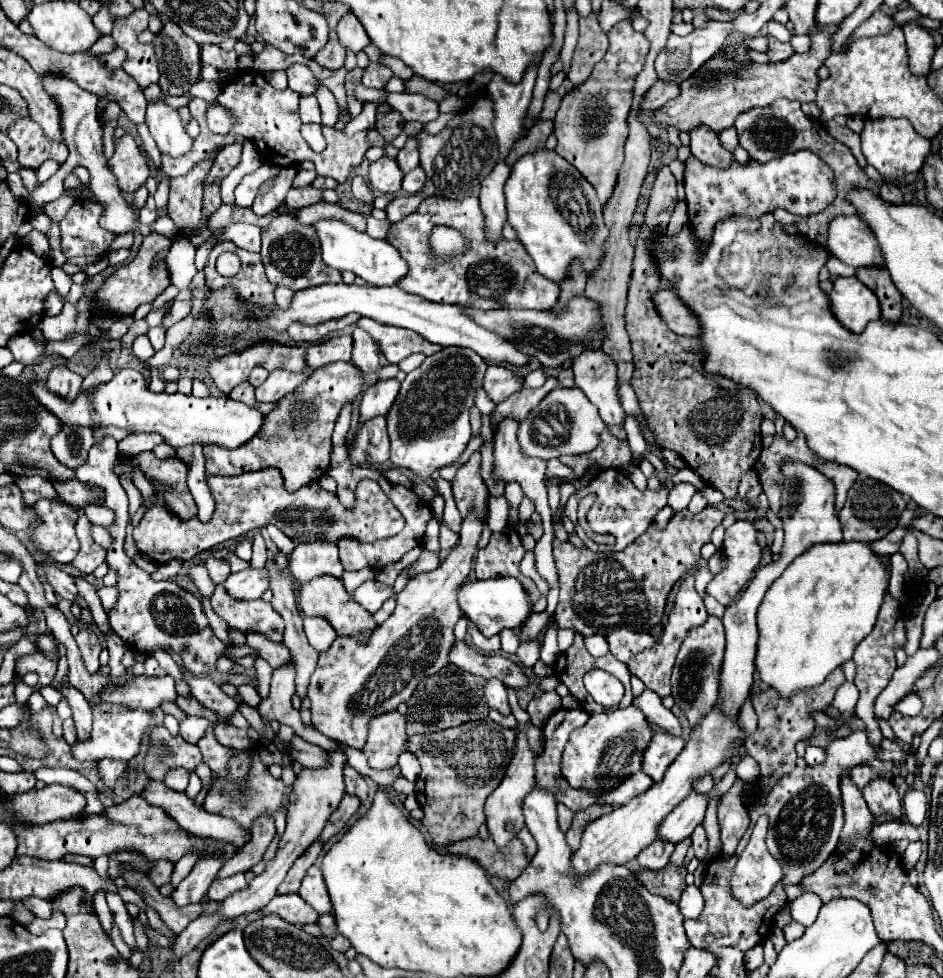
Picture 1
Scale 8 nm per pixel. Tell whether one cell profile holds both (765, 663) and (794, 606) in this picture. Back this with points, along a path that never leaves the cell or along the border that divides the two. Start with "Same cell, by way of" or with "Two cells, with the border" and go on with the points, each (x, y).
Same cell, by way of (786, 635)

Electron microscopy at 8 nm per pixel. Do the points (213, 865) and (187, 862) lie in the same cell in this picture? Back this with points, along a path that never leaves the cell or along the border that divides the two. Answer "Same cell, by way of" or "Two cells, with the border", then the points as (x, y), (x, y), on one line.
Two cells, with the border (175, 890), (178, 888), (178, 885), (180, 885), (180, 883), (192, 872), (192, 869), (194, 869), (194, 865), (196, 865), (199, 858)

